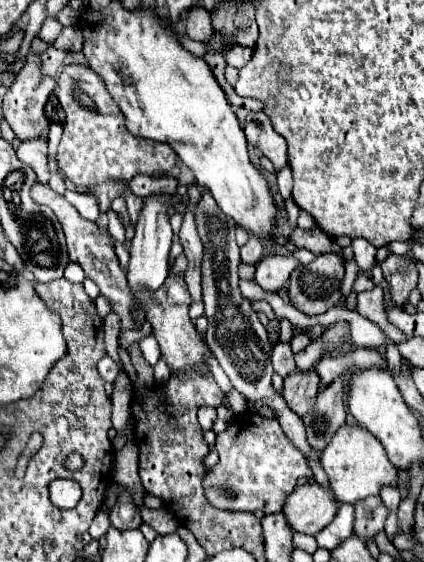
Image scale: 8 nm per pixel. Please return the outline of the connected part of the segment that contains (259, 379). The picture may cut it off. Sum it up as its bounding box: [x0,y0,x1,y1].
[195,187,319,459]

